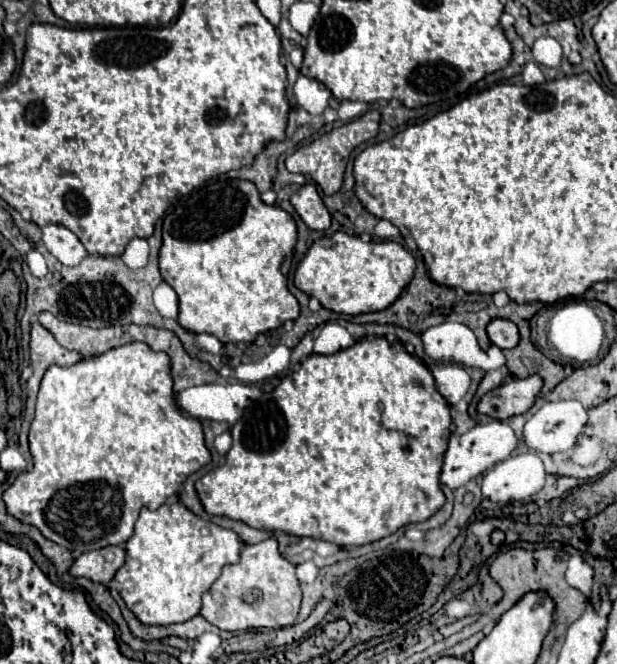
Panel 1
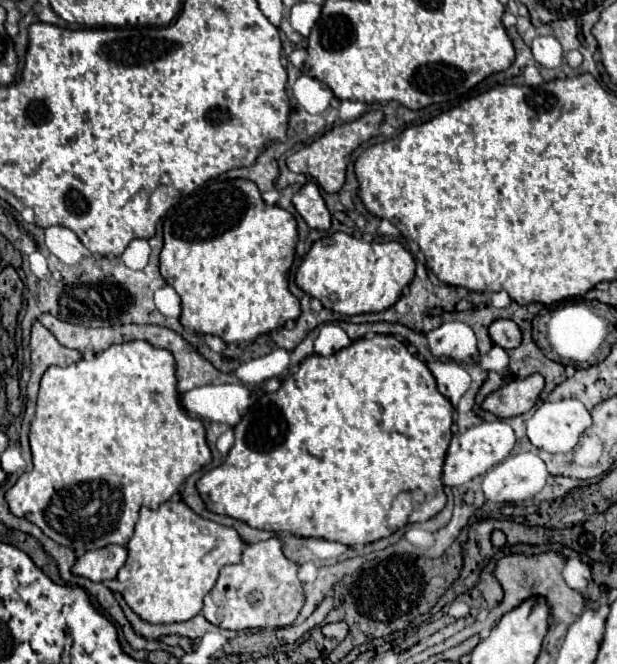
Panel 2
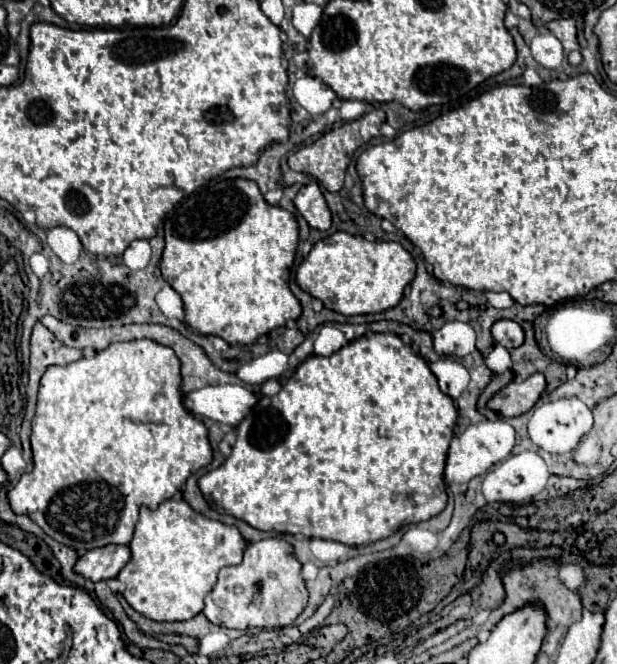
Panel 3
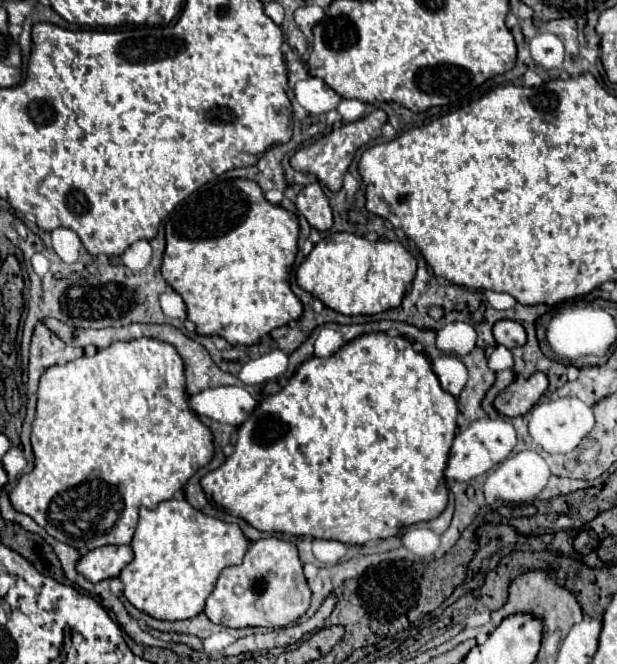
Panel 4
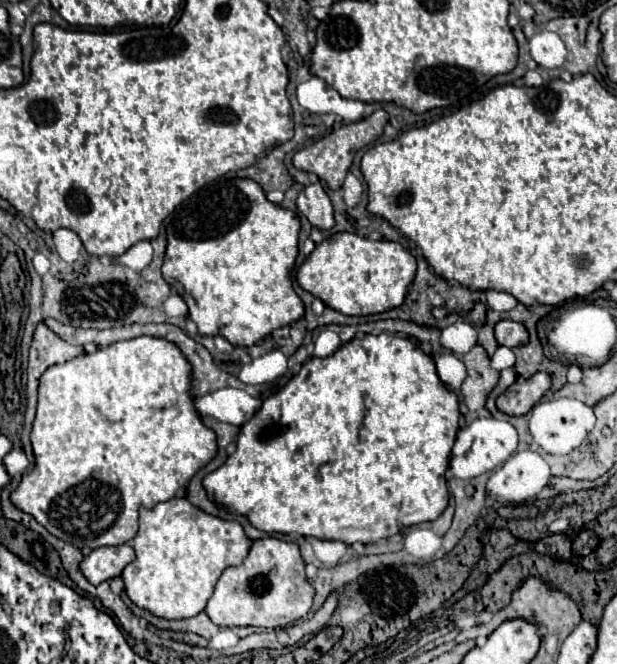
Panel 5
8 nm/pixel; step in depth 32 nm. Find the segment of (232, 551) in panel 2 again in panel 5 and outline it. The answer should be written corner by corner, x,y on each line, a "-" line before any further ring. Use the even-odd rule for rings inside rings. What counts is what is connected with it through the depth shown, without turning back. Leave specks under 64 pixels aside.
172,498
154,508
140,508
140,528
132,540
136,560
124,572
128,598
154,616
180,620
200,614
214,586
228,566
238,566
248,556
252,540
240,522
222,520
196,508
188,498

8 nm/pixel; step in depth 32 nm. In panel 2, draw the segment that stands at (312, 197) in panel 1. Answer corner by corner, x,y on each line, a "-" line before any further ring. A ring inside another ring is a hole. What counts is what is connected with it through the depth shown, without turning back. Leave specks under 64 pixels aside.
316,182
304,184
294,194
292,204
310,228
316,228
316,230
328,230
330,228
330,212
324,204
324,198
322,198

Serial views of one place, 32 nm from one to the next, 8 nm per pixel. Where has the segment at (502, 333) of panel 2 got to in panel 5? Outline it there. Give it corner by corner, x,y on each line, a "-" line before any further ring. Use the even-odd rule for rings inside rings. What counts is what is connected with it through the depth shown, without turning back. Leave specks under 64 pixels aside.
514,320
498,322
494,332
496,332
496,340
500,346
516,348
516,346
524,346
528,342
528,332
526,332
524,324
514,322

